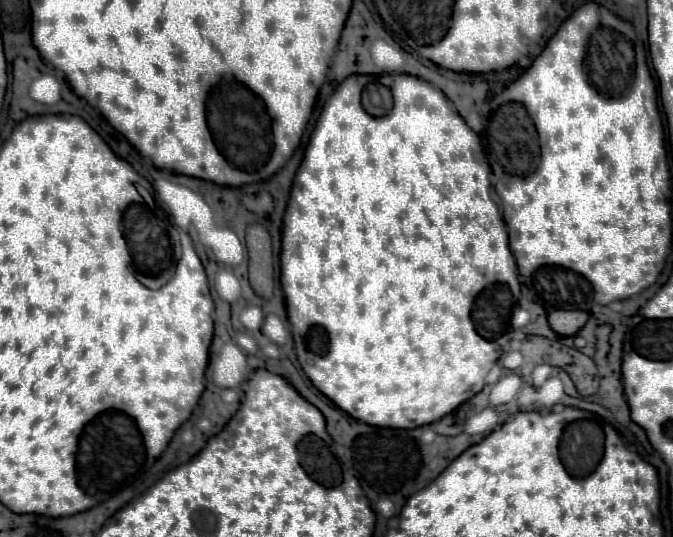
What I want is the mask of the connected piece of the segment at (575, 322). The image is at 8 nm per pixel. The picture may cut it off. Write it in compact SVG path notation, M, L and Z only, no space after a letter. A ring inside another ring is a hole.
M553 310L549 314L551 328L561 336L573 336L579 328L585 326L589 314L583 310Z

